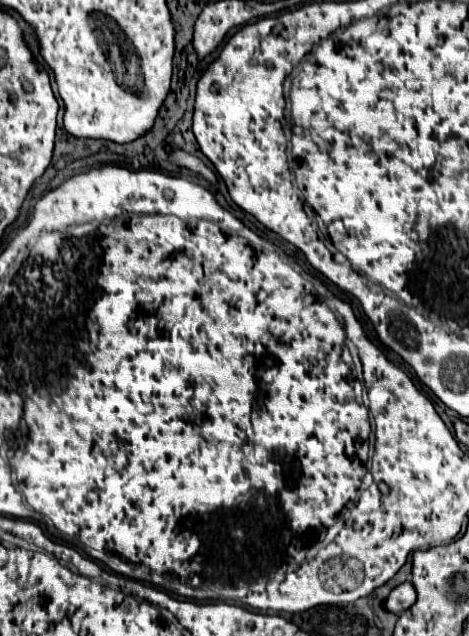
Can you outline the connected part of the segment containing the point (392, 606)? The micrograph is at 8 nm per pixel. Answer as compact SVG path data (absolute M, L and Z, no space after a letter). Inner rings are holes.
M402 582L398 584L390 596L386 598L386 608L394 614L402 614L404 610L408 610L412 604L416 602L416 590L412 582Z

